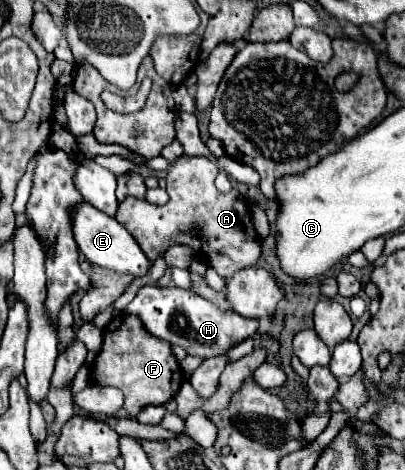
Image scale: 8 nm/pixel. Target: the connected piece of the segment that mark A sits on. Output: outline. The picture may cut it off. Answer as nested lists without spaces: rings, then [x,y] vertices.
[[[182,154],[166,174],[166,190],[170,202],[164,206],[151,206],[145,199],[126,198],[120,202],[116,220],[134,236],[146,258],[154,264],[170,246],[190,246],[202,262],[214,268],[222,278],[230,278],[240,268],[254,266],[262,256],[262,238],[254,230],[250,206],[244,194],[236,188],[220,192],[214,186],[218,166],[206,156]]]

